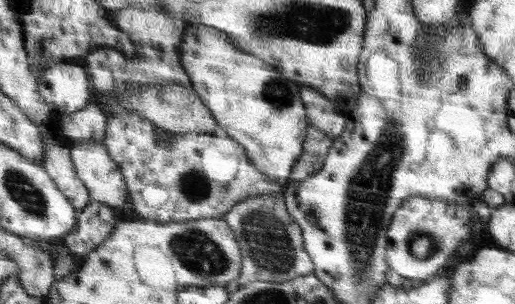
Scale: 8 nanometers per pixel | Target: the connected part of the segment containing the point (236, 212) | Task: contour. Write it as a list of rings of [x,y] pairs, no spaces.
[[[283,194],[251,196],[235,205],[223,218],[235,232],[243,256],[243,274],[237,278],[239,288],[250,282],[293,281],[315,272],[315,264],[304,249],[303,231],[285,206]]]

